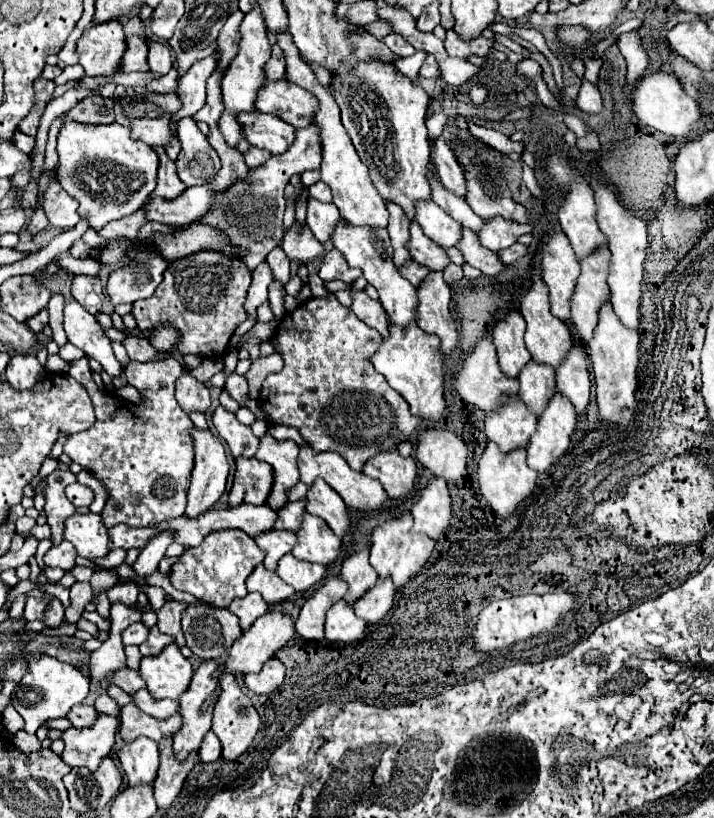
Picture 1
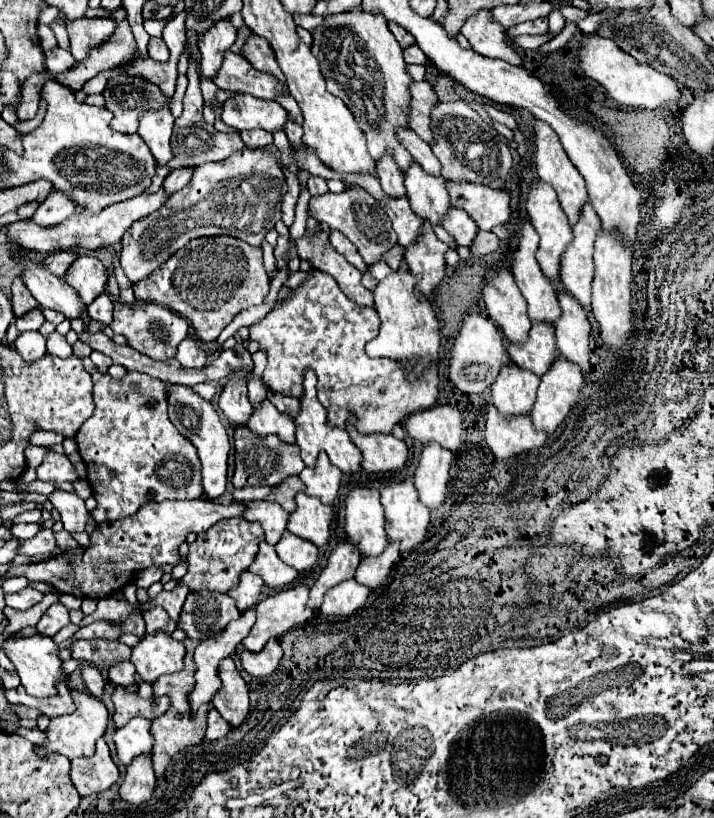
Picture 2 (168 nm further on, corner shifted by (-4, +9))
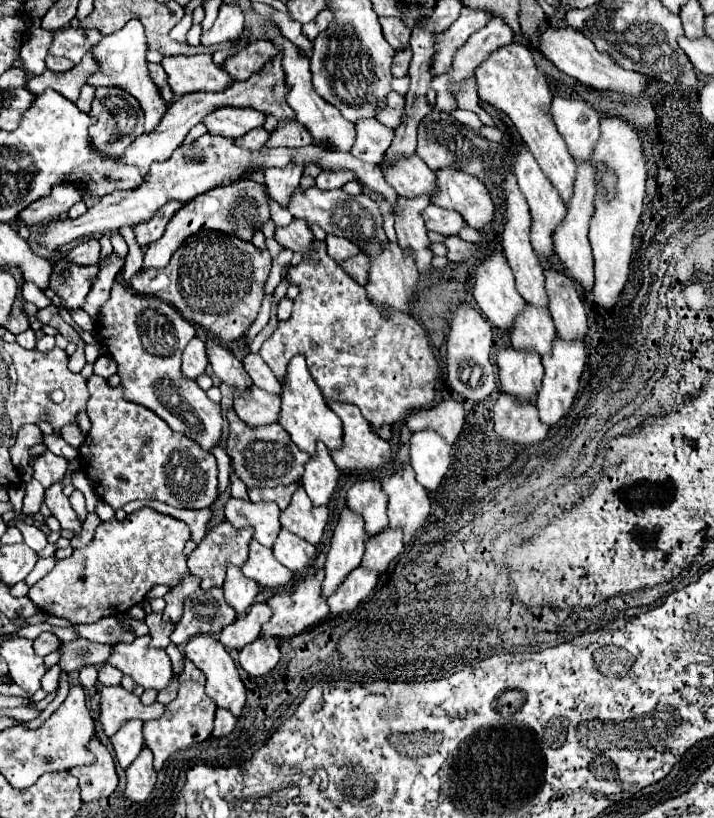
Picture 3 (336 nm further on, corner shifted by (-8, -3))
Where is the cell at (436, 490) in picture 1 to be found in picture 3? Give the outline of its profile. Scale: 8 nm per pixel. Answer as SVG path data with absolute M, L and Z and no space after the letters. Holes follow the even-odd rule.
M423 429L411 435L409 457L411 467L417 473L417 481L428 493L433 493L440 486L451 465L451 447L435 431Z

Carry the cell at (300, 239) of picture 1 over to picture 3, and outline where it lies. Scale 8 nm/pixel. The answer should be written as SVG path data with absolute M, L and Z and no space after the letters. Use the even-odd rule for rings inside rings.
M291 161L285 167L269 167L265 171L265 185L269 195L281 203L281 207L287 207L287 201L293 193L293 189L299 185L305 165L299 165Z

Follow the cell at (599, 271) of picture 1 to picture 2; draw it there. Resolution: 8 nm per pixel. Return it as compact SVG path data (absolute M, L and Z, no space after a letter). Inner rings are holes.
M587 201L587 205L583 205L583 217L579 219L579 225L573 227L575 241L567 247L567 253L563 253L563 261L561 261L563 287L585 309L591 307L591 283L595 275L593 247L599 229L601 229L601 221Z

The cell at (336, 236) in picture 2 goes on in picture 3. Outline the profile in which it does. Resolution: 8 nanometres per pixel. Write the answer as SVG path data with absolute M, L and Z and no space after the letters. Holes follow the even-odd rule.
M327 235L325 243L327 243L327 253L329 253L329 257L331 257L333 261L337 261L337 263L339 263L339 261L345 261L347 257L353 257L355 253L359 253L359 247L357 247L353 241L345 239L345 237Z

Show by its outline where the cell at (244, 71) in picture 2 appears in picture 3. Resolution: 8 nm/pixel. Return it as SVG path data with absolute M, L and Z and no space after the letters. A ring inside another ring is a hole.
M171 55L161 59L161 67L167 73L167 83L177 97L195 91L223 91L231 77L223 71L221 65L211 61L211 55Z

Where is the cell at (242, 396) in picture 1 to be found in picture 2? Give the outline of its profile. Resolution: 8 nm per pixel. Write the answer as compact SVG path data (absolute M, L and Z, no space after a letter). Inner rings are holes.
M269 399L263 401L259 411L253 411L249 429L253 433L257 433L259 437L277 435L285 443L295 443L295 423L293 423L293 419L285 413L279 413Z

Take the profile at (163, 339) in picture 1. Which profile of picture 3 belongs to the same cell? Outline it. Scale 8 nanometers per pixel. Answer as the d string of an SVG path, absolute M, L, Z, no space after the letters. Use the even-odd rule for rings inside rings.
M115 279L109 299L101 307L99 321L95 321L95 335L99 339L99 345L103 345L117 363L117 375L121 377L123 397L127 401L151 409L173 431L185 433L187 437L195 439L207 451L211 451L211 447L219 443L221 425L223 425L219 403L213 403L193 379L187 379L181 373L181 355L183 355L185 345L195 337L195 327L185 317L181 317L181 313L173 305L167 305L165 301L159 301L155 297L139 295L131 287L123 285L119 279Z

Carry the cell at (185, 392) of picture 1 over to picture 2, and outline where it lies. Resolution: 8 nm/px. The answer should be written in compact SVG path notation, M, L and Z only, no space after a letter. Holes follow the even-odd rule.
M191 337L183 339L177 347L177 361L183 365L183 369L203 369L205 357L205 351Z

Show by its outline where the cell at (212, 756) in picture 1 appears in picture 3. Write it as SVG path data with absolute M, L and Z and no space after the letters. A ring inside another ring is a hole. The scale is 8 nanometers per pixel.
M217 707L215 711L215 725L213 725L213 737L223 737L227 733L233 731L235 727L235 717L229 713L229 709L221 709Z

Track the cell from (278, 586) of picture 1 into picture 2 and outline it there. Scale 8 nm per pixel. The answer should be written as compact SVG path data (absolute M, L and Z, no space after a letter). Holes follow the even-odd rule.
M263 541L263 545L259 545L259 553L257 553L257 557L255 557L255 561L253 561L253 565L251 565L249 571L255 573L255 575L259 575L265 581L265 585L271 587L271 589L287 587L299 575L293 567L285 565L279 559L275 547L267 545L265 541Z

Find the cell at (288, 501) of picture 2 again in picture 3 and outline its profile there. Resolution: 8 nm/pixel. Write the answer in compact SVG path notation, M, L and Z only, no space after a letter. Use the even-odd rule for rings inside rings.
M299 483L291 485L279 485L279 487L265 487L265 489L249 489L249 499L251 501L275 501L279 509L285 509L285 505L291 501L291 495L295 493Z

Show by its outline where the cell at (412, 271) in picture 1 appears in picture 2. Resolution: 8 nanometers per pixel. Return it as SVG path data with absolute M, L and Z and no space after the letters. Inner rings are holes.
M395 245L393 249L387 251L387 255L383 257L383 261L391 267L391 269L399 269L401 263L405 261L405 249L401 245Z

